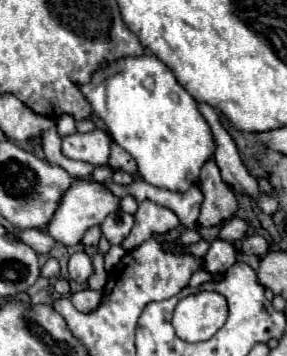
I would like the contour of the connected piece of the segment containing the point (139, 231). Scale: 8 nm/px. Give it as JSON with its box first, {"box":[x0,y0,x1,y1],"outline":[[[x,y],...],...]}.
{"box":[122,200,180,250],"outline":[[[144,200],[138,206],[138,212],[134,214],[134,228],[130,236],[122,242],[122,248],[134,250],[154,234],[166,234],[170,230],[176,230],[178,226],[180,226],[180,220],[172,210],[158,206],[150,200]]]}

